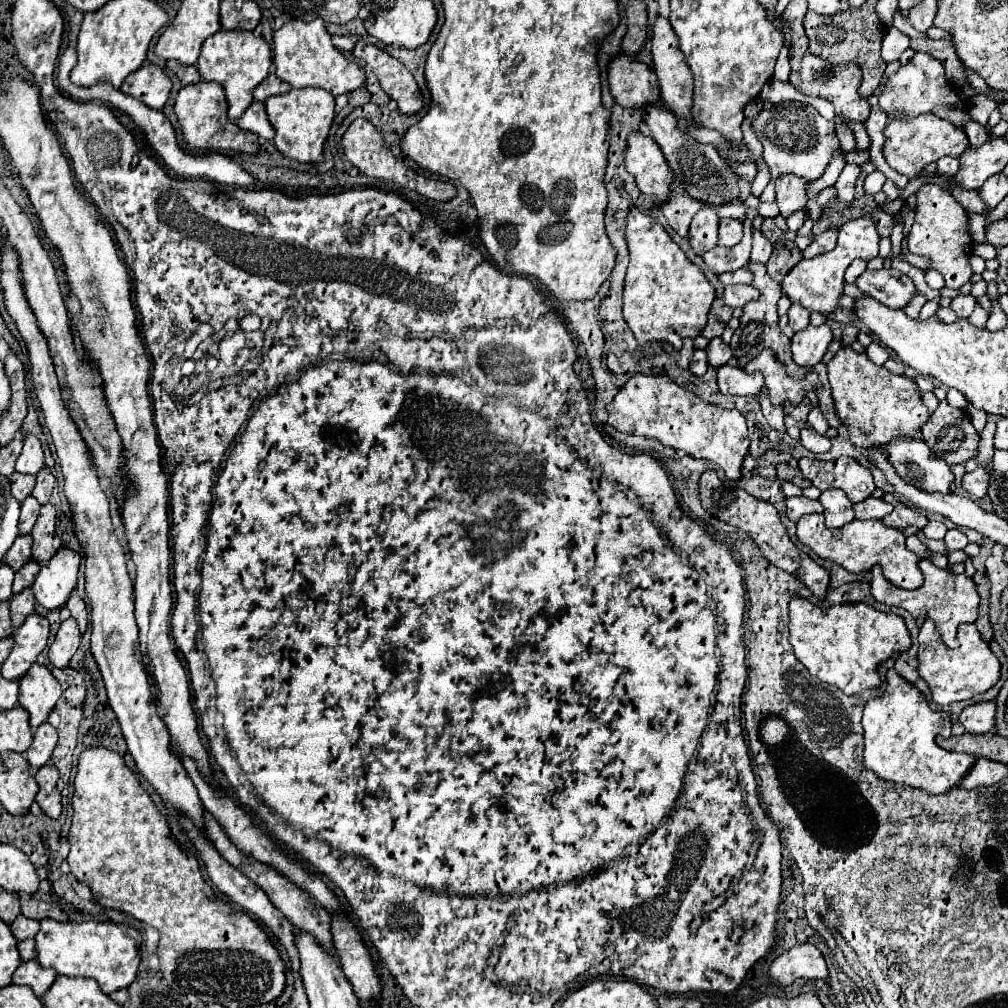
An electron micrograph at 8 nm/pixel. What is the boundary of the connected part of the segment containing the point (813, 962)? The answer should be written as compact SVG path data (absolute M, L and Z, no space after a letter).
M796 944L788 952L780 954L768 970L768 976L778 984L792 984L798 978L828 978L828 968L822 952L810 944Z

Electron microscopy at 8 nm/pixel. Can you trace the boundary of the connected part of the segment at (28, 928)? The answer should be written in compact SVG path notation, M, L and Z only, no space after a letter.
M18 916L12 924L10 924L10 930L14 934L16 940L26 940L26 938L34 938L36 932L40 930L40 922L32 920L32 918L26 918L26 916Z

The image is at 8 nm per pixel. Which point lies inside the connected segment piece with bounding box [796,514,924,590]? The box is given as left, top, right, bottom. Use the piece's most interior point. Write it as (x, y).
(859, 545)

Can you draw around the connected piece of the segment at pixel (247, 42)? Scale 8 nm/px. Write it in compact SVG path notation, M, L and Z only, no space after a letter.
M216 32L204 40L198 56L198 72L202 80L220 82L228 100L228 118L236 122L242 112L252 104L252 90L268 76L270 68L270 46L264 38L254 36L252 32Z

